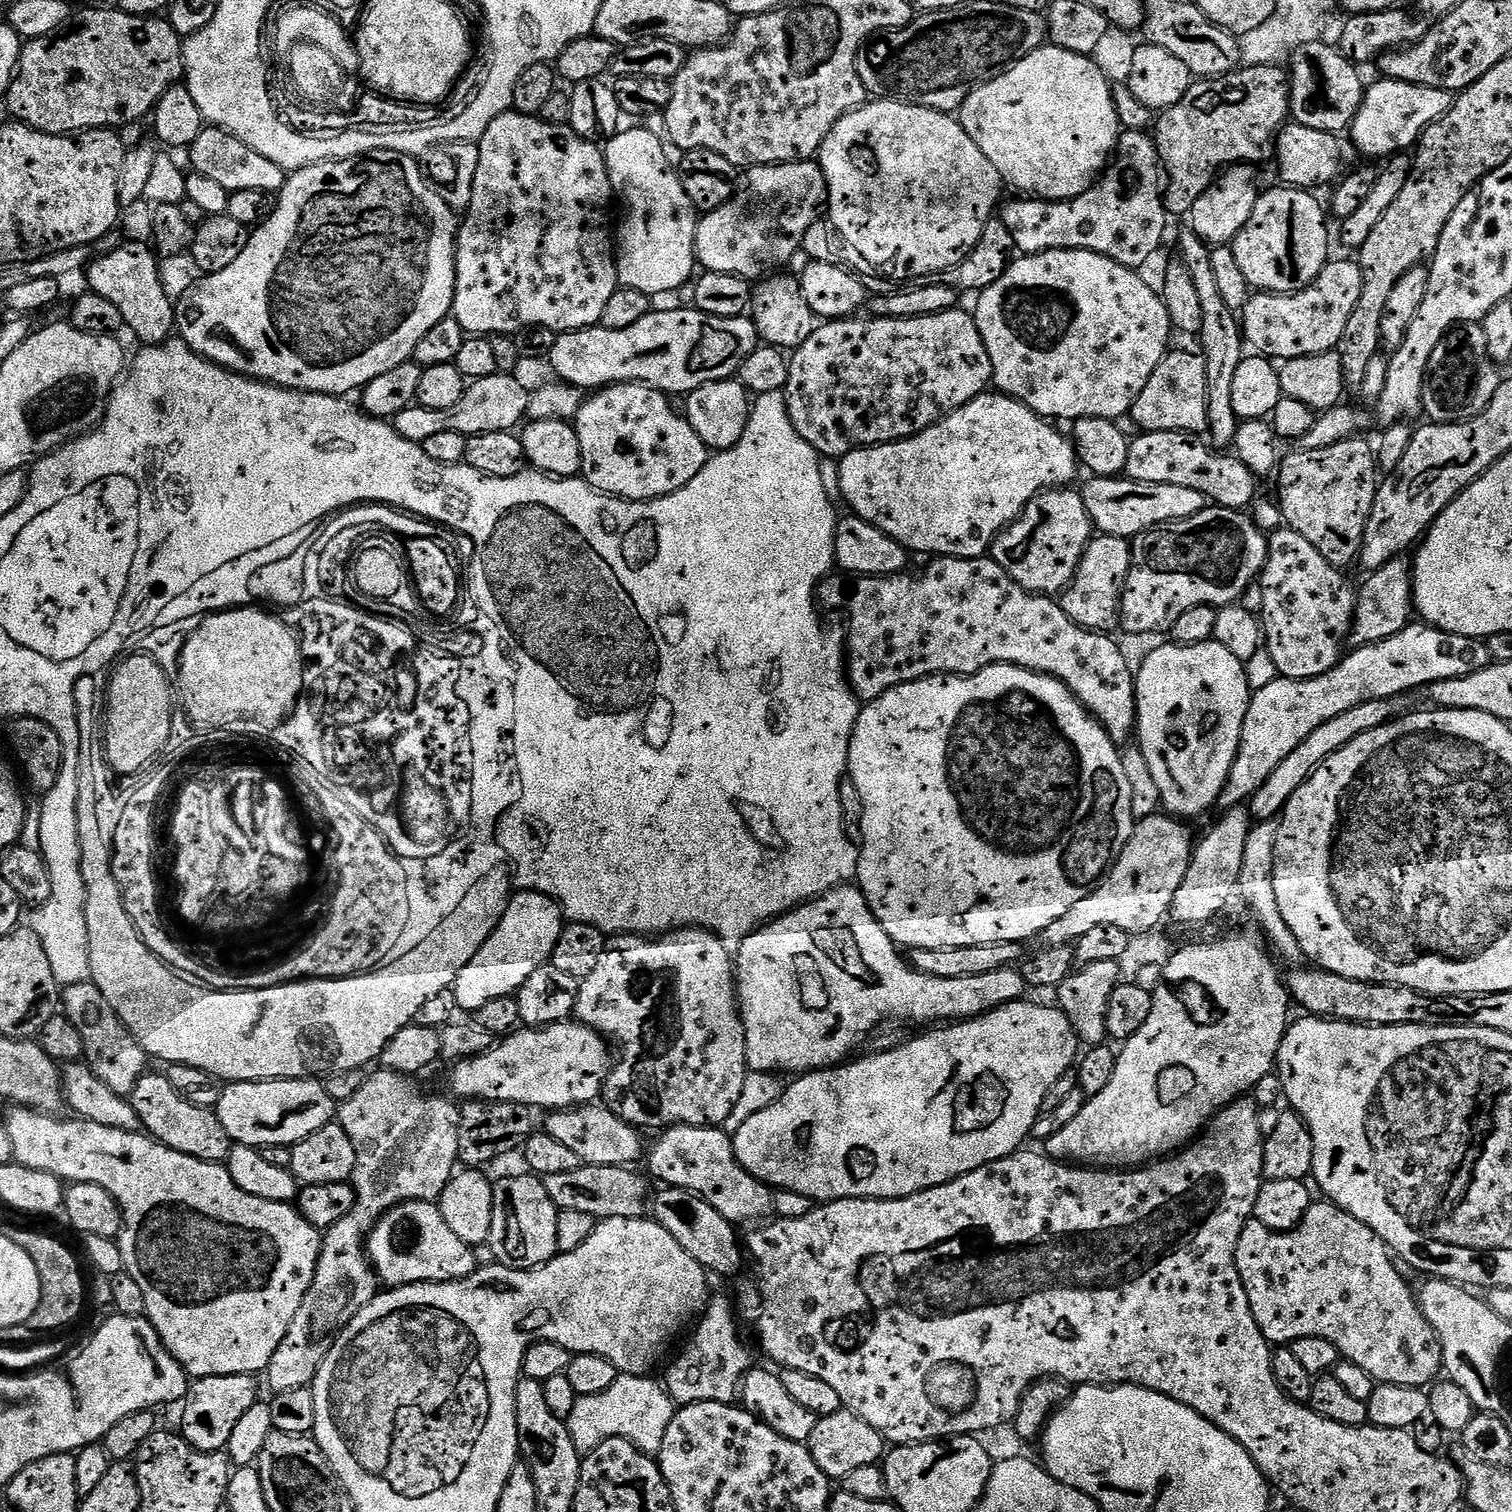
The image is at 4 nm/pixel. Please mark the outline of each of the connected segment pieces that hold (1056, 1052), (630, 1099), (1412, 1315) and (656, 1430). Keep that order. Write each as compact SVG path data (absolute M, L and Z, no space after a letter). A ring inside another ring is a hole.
M1031 999L1015 1000L998 1010L988 1012L984 1016L975 1016L972 1020L953 1023L951 1026L940 1026L928 1030L925 1036L916 1036L913 1040L905 1039L894 1048L873 1051L873 1056L865 1060L853 1059L839 1066L821 1068L795 1077L793 1084L785 1087L782 1098L774 1102L774 1106L766 1106L762 1114L754 1114L732 1136L732 1148L736 1152L738 1162L752 1176L771 1186L773 1189L794 1190L803 1196L809 1196L814 1202L830 1200L897 1200L903 1196L913 1196L934 1186L942 1186L962 1174L970 1174L970 1170L978 1170L995 1160L1012 1155L1021 1147L1025 1139L1031 1137L1032 1127L1042 1114L1041 1106L1050 1088L1074 1067L1082 1052L1080 1039L1070 1026L1066 1014L1059 1007L1047 1008L1044 1004L1031 1004Z
M682 928L661 935L659 938L645 938L640 934L616 934L605 943L602 958L598 958L592 973L586 974L586 978L580 981L575 1019L587 1028L599 1032L601 1036L611 1038L613 1041L616 1039L620 1043L620 1056L618 1052L618 1059L608 1073L608 1081L605 1082L602 1093L603 1103L619 1120L625 1120L637 1130L645 1130L644 1128L667 1130L673 1126L718 1128L724 1125L726 1118L730 1118L730 1110L734 1110L738 1097L742 1095L742 1086L746 1086L746 1078L750 1069L746 1058L744 1017L740 1014L736 994L734 960L728 948L729 945L725 941L706 928Z
M1312 1203L1300 1225L1290 1232L1275 1232L1253 1218L1238 1238L1238 1274L1262 1334L1272 1346L1288 1346L1298 1338L1326 1338L1334 1342L1343 1359L1360 1366L1376 1384L1427 1389L1441 1375L1444 1359L1438 1334L1424 1317L1417 1293L1396 1269L1388 1245L1366 1222L1336 1204L1323 1203Z
M620 1374L610 1390L579 1397L566 1423L576 1449L582 1454L591 1452L610 1438L626 1438L634 1447L656 1454L662 1446L662 1438L666 1438L666 1426L670 1426L676 1411L677 1405L668 1395L663 1383L656 1381L655 1384L648 1376Z

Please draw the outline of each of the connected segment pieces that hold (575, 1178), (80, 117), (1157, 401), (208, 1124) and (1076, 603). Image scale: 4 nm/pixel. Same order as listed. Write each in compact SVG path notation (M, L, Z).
M581 1166L570 1170L570 1174L550 1174L543 1177L546 1194L556 1203L560 1210L582 1210L582 1214L595 1216L597 1221L610 1218L638 1220L645 1215L646 1205L650 1200L648 1184L632 1172L631 1167L615 1168L614 1166Z
M112 6L112 8L88 8L80 16L80 25L73 32L67 32L65 31L55 38L43 36L37 40L27 41L20 49L20 63L16 66L16 74L12 77L12 85L8 87L6 105L9 117L13 121L15 119L20 120L16 122L19 122L25 128L31 128L37 134L66 136L89 130L120 130L123 124L132 124L135 120L142 119L147 112L149 115L162 98L164 91L174 84L181 83L184 75L184 45L182 38L172 29L172 25L167 19L126 14L116 6Z
M1169 351L1164 360L1150 374L1146 386L1132 404L1131 419L1136 419L1137 429L1145 432L1203 433L1208 422L1208 383L1203 355L1192 352Z
M155 1070L145 1072L138 1080L138 1086L134 1086L130 1099L134 1114L138 1114L140 1119L141 1129L152 1139L190 1158L198 1158L211 1164L227 1161L234 1142L226 1134L226 1126L222 1126L213 1109L186 1102L186 1098L182 1098L182 1094L178 1094L178 1090L170 1086L167 1075L160 1073L159 1076Z
M1103 534L1093 535L1091 542L1089 542L1082 554L1075 578L1073 578L1072 583L1062 593L1062 607L1066 615L1078 627L1084 628L1088 632L1115 633L1115 628L1119 629L1122 624L1120 619L1120 603L1124 593L1124 583L1128 581L1128 576L1132 572L1133 567L1132 546L1125 537L1106 536Z

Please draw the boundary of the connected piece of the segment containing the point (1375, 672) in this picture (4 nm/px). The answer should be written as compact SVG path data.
M1423 622L1409 623L1407 628L1403 628L1398 634L1382 642L1360 646L1352 651L1356 652L1350 653L1349 656L1347 653L1334 670L1318 678L1309 680L1277 678L1274 682L1270 682L1270 686L1262 686L1262 690L1251 693L1246 718L1242 722L1236 761L1230 770L1228 785L1224 787L1224 793L1220 796L1221 809L1239 808L1245 802L1251 801L1252 795L1259 790L1262 782L1266 782L1266 778L1270 778L1270 774L1274 774L1274 770L1282 766L1282 761L1295 748L1302 746L1305 738L1314 734L1314 730L1318 730L1322 722L1330 722L1330 718L1338 718L1338 714L1351 710L1353 706L1362 706L1362 702L1400 698L1403 692L1408 692L1411 688L1424 690L1428 685L1436 684L1440 680L1468 676L1477 668L1487 668L1490 663L1487 647L1483 643L1469 643L1465 637L1449 636L1447 632L1442 632Z

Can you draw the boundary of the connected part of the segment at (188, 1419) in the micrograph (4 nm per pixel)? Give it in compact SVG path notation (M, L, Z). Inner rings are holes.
M226 1374L225 1376L201 1376L191 1381L187 1396L182 1401L184 1413L180 1416L178 1431L194 1450L199 1452L222 1452L227 1449L234 1426L242 1414L258 1402L255 1375Z

